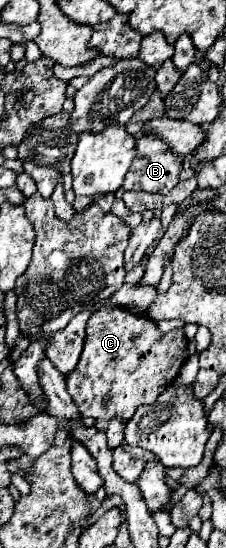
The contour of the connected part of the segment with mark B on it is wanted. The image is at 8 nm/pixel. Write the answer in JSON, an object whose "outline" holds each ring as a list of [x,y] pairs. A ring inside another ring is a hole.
{"outline":[[[141,136],[135,144],[137,156],[123,180],[123,190],[143,190],[167,194],[175,188],[183,170],[179,156],[171,154],[163,140]]]}

